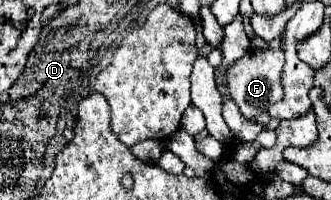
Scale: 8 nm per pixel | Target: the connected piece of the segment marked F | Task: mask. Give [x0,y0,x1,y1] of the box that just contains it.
[228,50,284,118]

